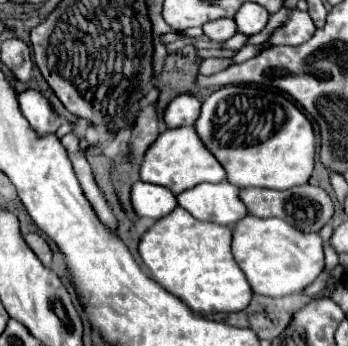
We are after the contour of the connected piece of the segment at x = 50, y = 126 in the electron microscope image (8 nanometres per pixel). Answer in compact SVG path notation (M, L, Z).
M28 88L18 96L20 102L20 110L26 116L26 120L30 122L30 126L34 130L38 130L40 134L44 132L56 132L60 126L60 116L52 110L50 102L44 98L44 94L40 90Z

